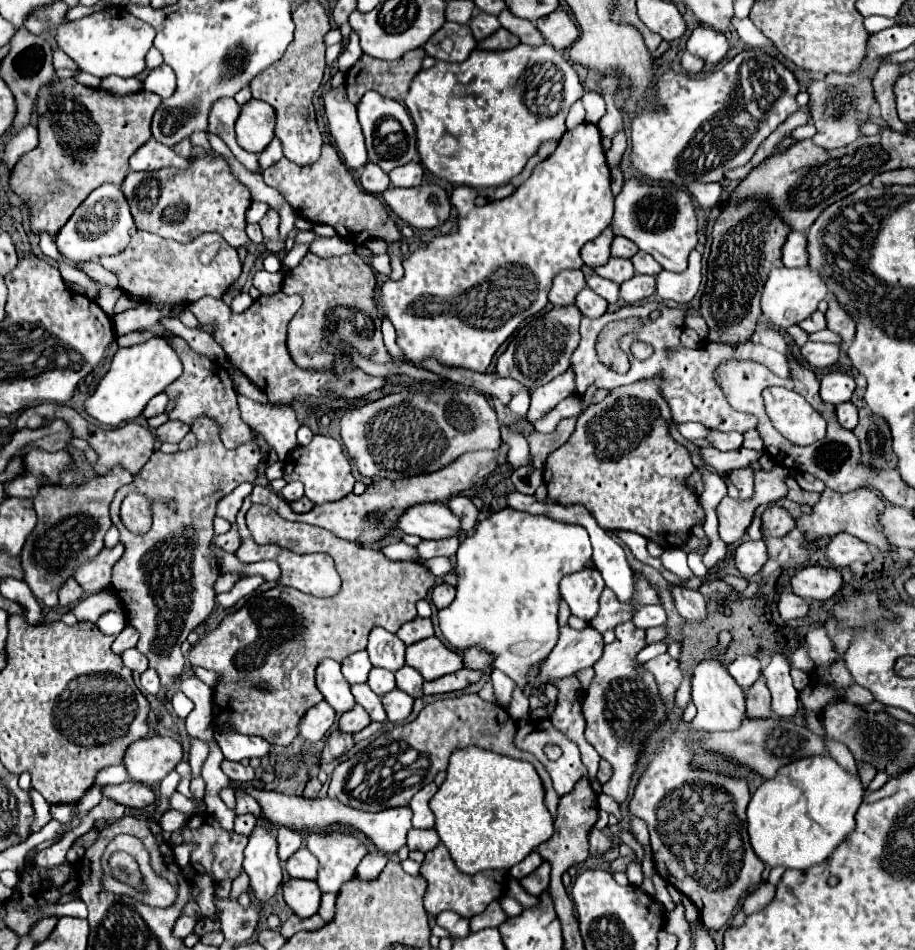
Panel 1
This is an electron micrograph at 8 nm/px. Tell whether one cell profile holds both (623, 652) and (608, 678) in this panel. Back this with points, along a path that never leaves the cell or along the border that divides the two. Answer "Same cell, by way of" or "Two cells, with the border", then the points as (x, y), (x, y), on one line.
Same cell, by way of (611, 663)

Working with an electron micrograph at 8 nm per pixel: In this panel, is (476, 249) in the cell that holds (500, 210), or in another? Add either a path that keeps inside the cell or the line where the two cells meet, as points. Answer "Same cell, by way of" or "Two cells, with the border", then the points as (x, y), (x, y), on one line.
Same cell, by way of (490, 231)

